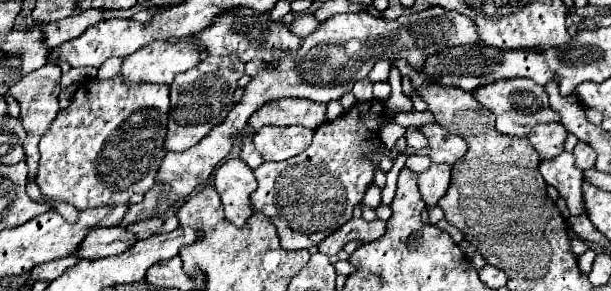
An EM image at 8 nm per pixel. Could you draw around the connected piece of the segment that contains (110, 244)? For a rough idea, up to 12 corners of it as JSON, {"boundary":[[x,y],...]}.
{"boundary":[[97,228],[81,242],[81,258],[117,256],[137,242],[125,228]]}

